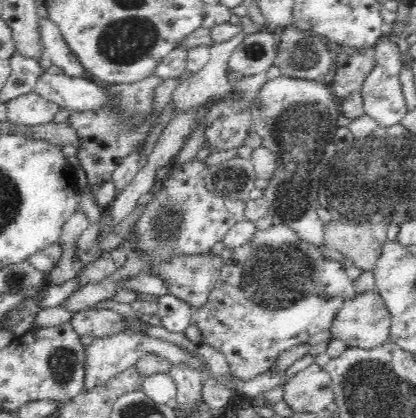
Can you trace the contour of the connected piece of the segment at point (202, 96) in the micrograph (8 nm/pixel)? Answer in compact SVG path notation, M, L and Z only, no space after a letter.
M240 30L232 39L210 46L210 57L206 65L189 78L181 80L172 92L172 118L192 111L194 107L204 108L210 98L233 91L232 81L226 71L229 59L238 44L247 36Z

